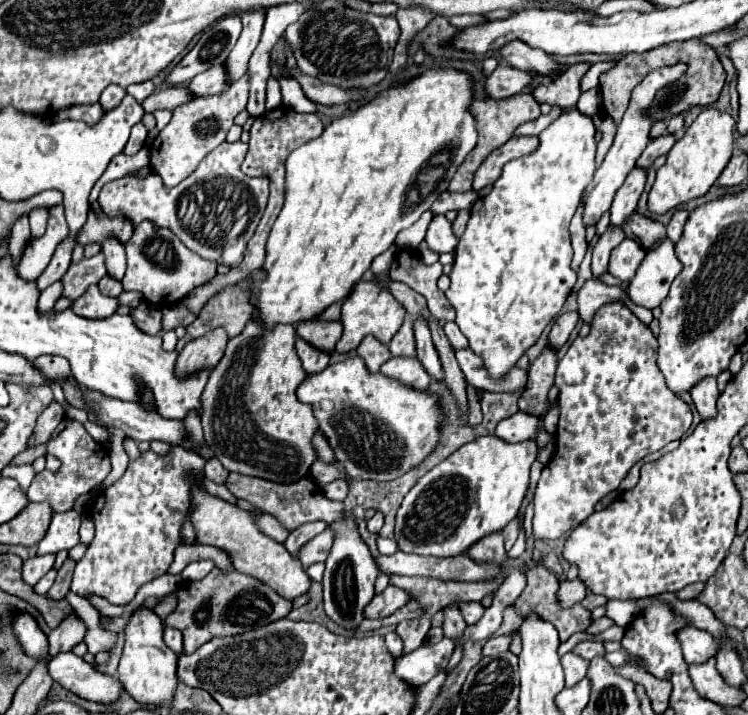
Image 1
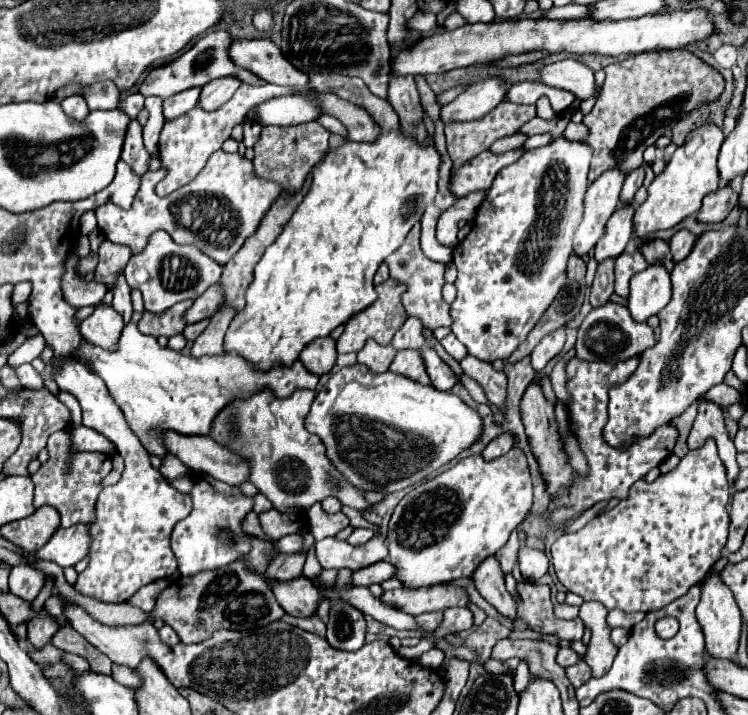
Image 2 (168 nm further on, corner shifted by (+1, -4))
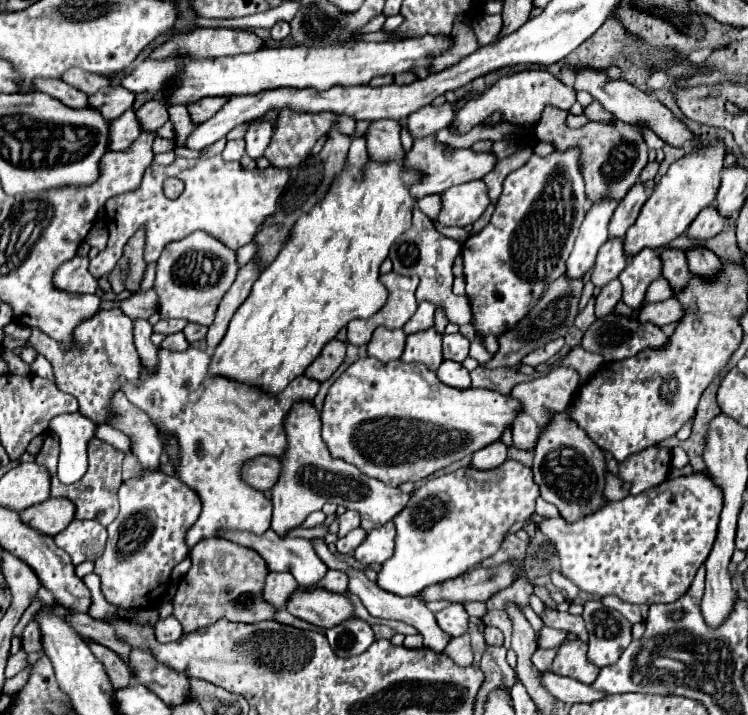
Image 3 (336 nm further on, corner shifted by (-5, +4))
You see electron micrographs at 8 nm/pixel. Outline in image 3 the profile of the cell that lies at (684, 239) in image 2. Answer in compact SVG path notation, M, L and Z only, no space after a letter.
M694 246L686 250L686 258L688 258L690 272L696 272L698 276L712 276L722 266L722 260L706 246Z

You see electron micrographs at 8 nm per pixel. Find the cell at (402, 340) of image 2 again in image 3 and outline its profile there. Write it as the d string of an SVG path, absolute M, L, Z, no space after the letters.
M420 302L414 316L404 324L406 334L416 334L420 330L428 330L434 326L434 306L430 302Z

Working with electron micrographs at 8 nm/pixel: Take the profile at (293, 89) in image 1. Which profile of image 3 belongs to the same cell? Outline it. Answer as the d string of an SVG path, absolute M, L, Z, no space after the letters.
M356 136L356 138L352 138L350 154L348 154L348 162L354 164L354 166L364 166L366 160L368 160L368 152L366 152L366 140L364 140L364 136Z

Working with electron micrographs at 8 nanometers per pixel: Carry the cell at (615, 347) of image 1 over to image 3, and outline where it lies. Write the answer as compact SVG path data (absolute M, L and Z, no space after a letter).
M646 448L644 452L628 456L628 460L618 462L618 478L628 484L630 494L640 494L656 484L660 484L670 470L672 452L668 448Z

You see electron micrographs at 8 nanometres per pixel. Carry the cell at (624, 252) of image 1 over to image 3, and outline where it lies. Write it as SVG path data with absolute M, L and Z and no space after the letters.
M644 248L636 256L630 256L624 272L620 274L620 282L624 286L622 300L630 308L640 308L648 284L656 280L660 274L662 274L662 262L656 250Z

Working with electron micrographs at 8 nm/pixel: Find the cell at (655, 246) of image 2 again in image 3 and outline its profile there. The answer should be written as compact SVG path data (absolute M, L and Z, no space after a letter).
M664 248L660 252L662 260L662 276L670 282L674 294L684 288L684 284L690 280L690 270L686 264L686 256L682 250L676 248Z

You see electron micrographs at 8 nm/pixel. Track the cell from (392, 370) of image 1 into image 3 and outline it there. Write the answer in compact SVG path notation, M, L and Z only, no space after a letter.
M434 328L410 334L406 338L406 348L400 360L402 362L420 362L426 368L430 368L432 372L436 372L440 362L444 360L442 358L442 336Z

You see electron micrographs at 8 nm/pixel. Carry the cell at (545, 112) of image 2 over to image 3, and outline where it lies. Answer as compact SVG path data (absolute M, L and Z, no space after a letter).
M548 104L548 108L544 108L542 112L540 122L534 128L536 138L554 142L558 150L580 146L582 148L580 162L582 162L582 172L586 180L588 200L594 202L600 196L612 196L614 200L620 200L630 190L630 186L638 180L640 172L648 164L648 146L642 136L644 128L640 128L640 124L624 124L622 120L616 120L616 116L612 116L610 120L604 120L604 122L590 120L582 128L570 130L564 126L564 120L566 120L566 114L562 116L560 108L552 108Z

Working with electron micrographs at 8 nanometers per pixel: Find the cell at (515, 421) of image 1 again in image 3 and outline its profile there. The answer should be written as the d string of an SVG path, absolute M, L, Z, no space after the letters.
M496 440L494 444L488 444L482 450L474 452L472 464L476 468L480 468L480 470L484 470L484 468L496 468L496 466L500 466L506 460L506 452L508 452L506 444L502 440Z

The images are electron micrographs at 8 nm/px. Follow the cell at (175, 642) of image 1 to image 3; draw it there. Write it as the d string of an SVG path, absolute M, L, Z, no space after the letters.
M174 616L156 622L156 638L158 638L158 642L174 642L180 636L182 636L182 626Z

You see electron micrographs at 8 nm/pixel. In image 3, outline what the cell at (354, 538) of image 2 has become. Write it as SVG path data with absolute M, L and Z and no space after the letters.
M354 528L352 532L348 532L344 538L340 538L338 542L336 542L336 548L338 548L338 552L340 554L350 554L350 552L354 552L354 548L364 540L368 536L368 532L364 530L364 528Z

